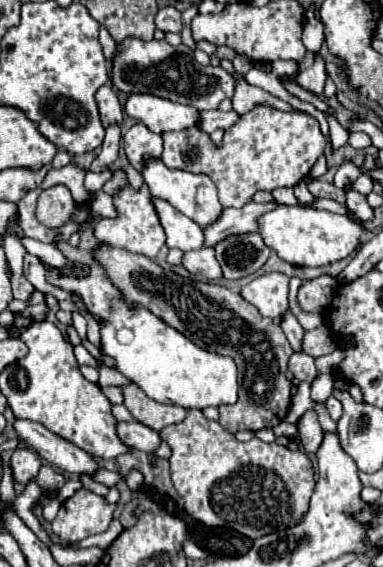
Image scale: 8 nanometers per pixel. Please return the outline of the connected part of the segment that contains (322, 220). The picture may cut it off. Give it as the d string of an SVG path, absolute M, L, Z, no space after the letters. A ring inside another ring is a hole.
M277 204L275 210L259 216L259 230L265 242L279 258L295 266L327 266L349 256L363 234L363 226L351 222L347 216L331 214L325 210L313 210L303 206Z

